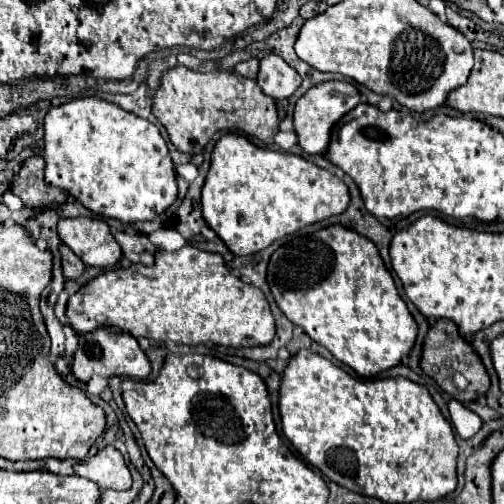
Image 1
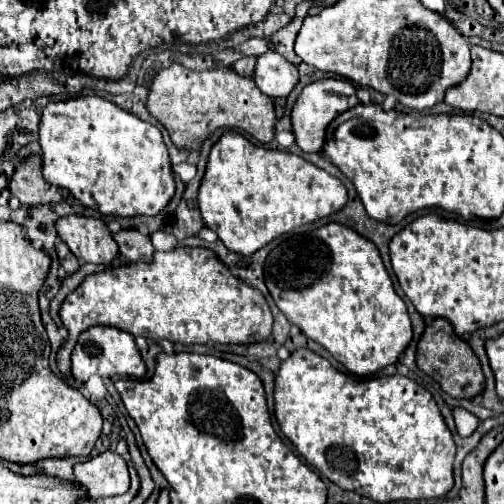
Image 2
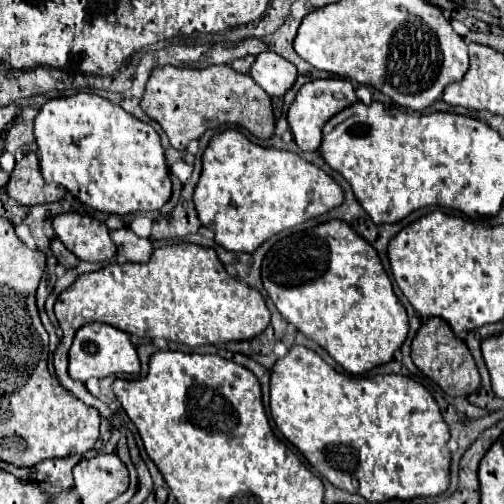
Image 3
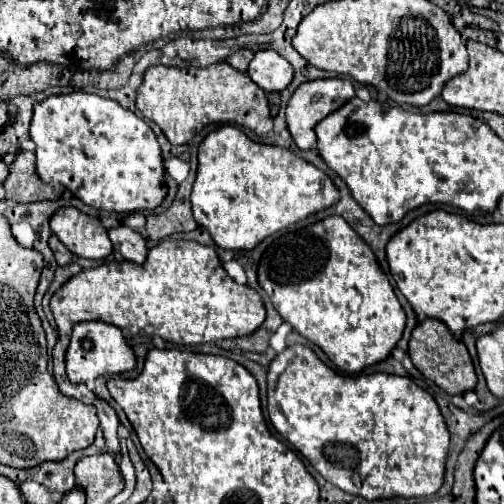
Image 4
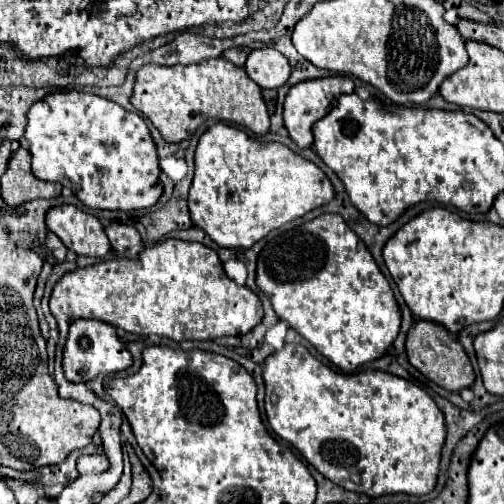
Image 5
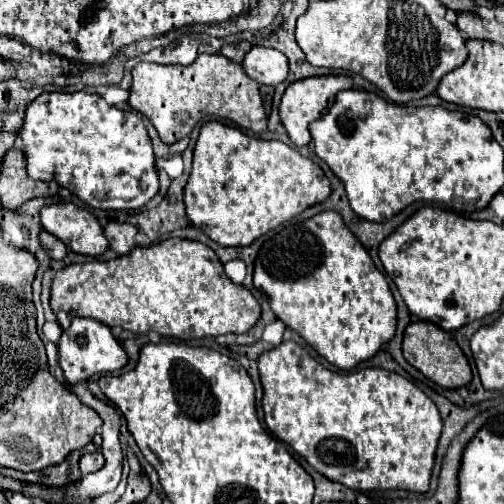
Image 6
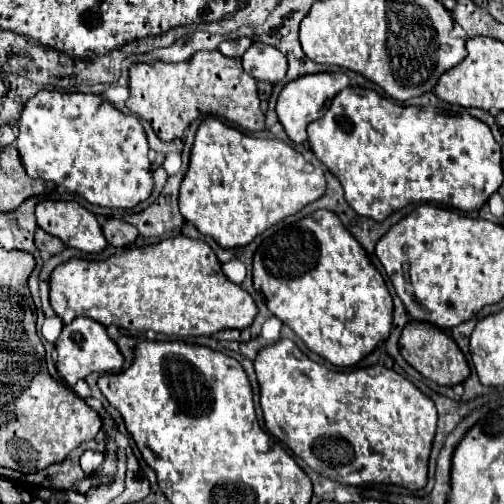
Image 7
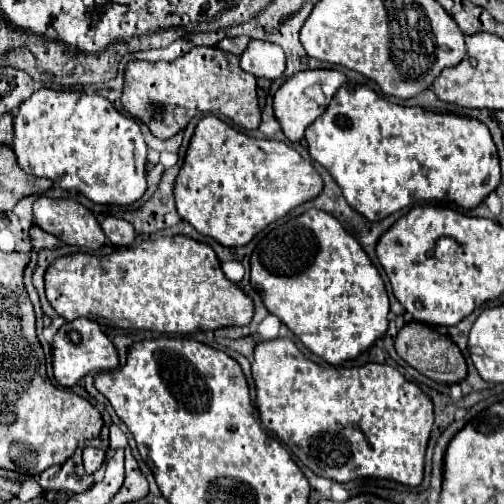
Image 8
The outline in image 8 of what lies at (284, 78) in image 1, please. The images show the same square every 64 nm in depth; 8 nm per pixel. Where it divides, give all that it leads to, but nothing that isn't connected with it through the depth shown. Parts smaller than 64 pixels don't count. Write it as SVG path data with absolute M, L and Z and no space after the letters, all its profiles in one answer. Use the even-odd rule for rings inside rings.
M250 40L248 48L240 56L240 66L244 72L254 74L256 78L276 80L284 76L286 56L278 44Z

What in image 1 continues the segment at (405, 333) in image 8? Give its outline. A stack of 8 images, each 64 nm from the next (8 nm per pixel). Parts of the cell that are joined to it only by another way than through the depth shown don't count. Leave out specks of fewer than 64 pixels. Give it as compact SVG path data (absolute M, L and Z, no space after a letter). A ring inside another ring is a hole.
M438 320L438 322L432 324L432 328L428 330L426 340L424 340L424 350L422 350L420 368L422 368L430 378L434 378L442 390L446 390L450 396L454 396L454 398L460 400L460 402L474 402L474 400L478 400L482 394L486 394L488 388L490 388L490 376L488 376L488 372L486 372L480 356L478 356L476 350L458 334L458 328L456 328L456 324L454 324L452 320L444 320L444 332L442 332L442 320ZM456 370L458 370L460 374L464 374L464 376L468 378L468 382L470 382L470 386L466 388L466 392L458 392L456 386L454 386L454 382L452 382L452 374L454 374Z

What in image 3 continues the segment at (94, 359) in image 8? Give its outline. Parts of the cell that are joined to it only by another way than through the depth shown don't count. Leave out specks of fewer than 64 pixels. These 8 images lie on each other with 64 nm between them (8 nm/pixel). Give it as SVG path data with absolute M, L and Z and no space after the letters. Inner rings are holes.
M88 324L76 332L74 344L70 348L70 366L68 372L72 380L86 382L88 378L104 378L110 374L138 374L140 360L136 354L130 336L122 330L116 330L108 324Z

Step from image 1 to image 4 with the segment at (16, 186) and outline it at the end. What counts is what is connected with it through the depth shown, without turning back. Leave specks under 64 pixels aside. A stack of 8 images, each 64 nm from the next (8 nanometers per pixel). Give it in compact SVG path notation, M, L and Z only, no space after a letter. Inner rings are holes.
M20 152L10 168L10 174L4 182L6 198L16 202L40 202L40 200L58 200L62 196L62 186L40 184L36 174L36 156L34 152Z

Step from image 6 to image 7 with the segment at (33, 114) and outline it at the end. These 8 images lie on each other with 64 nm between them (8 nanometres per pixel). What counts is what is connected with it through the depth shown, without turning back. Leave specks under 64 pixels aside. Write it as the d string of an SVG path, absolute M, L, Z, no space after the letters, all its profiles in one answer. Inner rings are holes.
M40 90L20 118L16 148L28 176L52 180L104 208L134 208L154 190L148 140L140 120L114 108L104 96Z

